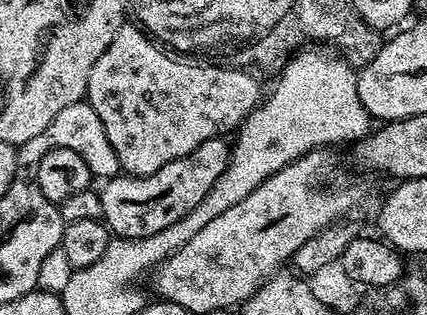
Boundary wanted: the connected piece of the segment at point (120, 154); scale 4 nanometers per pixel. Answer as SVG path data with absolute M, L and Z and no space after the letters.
M123 25L116 37L112 37L112 45L100 53L100 61L92 65L85 98L92 109L96 109L96 117L100 117L104 133L108 133L112 149L116 149L119 168L128 175L151 175L156 173L156 169L164 169L168 161L192 153L196 145L237 132L241 123L259 106L260 98L258 83L249 75L249 70L235 65L201 67L198 63L185 63L182 60L185 58L163 50L141 26L133 26Z

